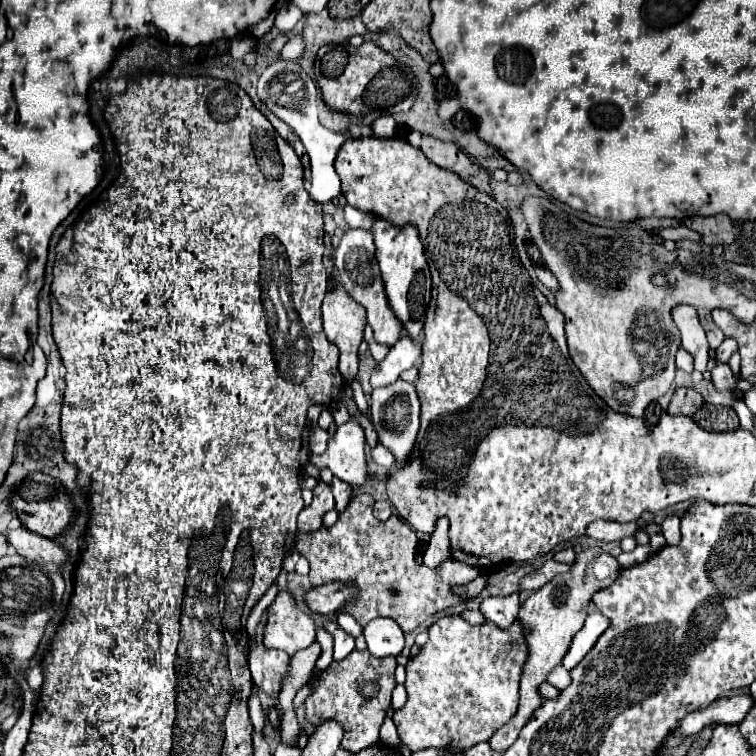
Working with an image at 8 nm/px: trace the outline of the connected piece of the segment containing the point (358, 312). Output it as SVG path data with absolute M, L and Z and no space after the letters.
M334 285L322 303L322 321L324 321L324 333L328 341L338 345L340 349L340 373L346 381L352 381L358 373L358 345L364 339L364 327L366 327L366 311L362 305L358 305L342 285Z

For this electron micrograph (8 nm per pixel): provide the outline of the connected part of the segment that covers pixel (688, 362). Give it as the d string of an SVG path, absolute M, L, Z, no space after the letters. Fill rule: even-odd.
M682 347L676 353L676 367L682 369L682 371L686 371L686 373L694 371L694 359L692 359L692 355L686 349L682 349Z

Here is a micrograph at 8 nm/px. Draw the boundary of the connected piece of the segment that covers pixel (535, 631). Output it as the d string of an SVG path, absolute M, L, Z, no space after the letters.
M576 547L576 563L572 565L572 569L568 573L548 581L544 587L540 587L536 593L532 593L528 597L528 601L520 607L518 619L522 621L524 631L526 631L530 657L526 661L526 667L524 667L522 679L520 679L520 705L518 705L518 711L488 741L494 751L504 753L518 739L518 733L522 731L526 721L530 721L534 709L538 709L538 705L542 705L544 697L540 695L540 685L546 681L546 677L552 669L562 665L562 657L566 655L566 649L570 647L570 641L574 639L574 633L578 633L578 629L582 629L582 625L584 625L592 595L598 589L608 587L618 577L618 571L620 571L618 561L614 557L610 557L608 553L604 553L602 549L592 547L592 549L582 551L582 547Z

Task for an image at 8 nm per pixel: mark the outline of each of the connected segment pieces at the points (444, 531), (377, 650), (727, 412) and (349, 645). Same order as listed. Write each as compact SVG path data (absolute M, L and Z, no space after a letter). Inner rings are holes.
M440 519L436 525L436 531L428 543L428 549L424 553L424 563L428 567L438 567L442 561L451 556L450 543L448 543L448 519Z
M376 617L364 627L368 651L374 657L398 657L404 649L404 633L394 619Z
M704 405L692 417L702 429L708 429L708 431L732 431L740 427L736 411L724 405Z
M340 625L334 629L334 661L344 659L352 649L354 649L354 637L348 635Z

